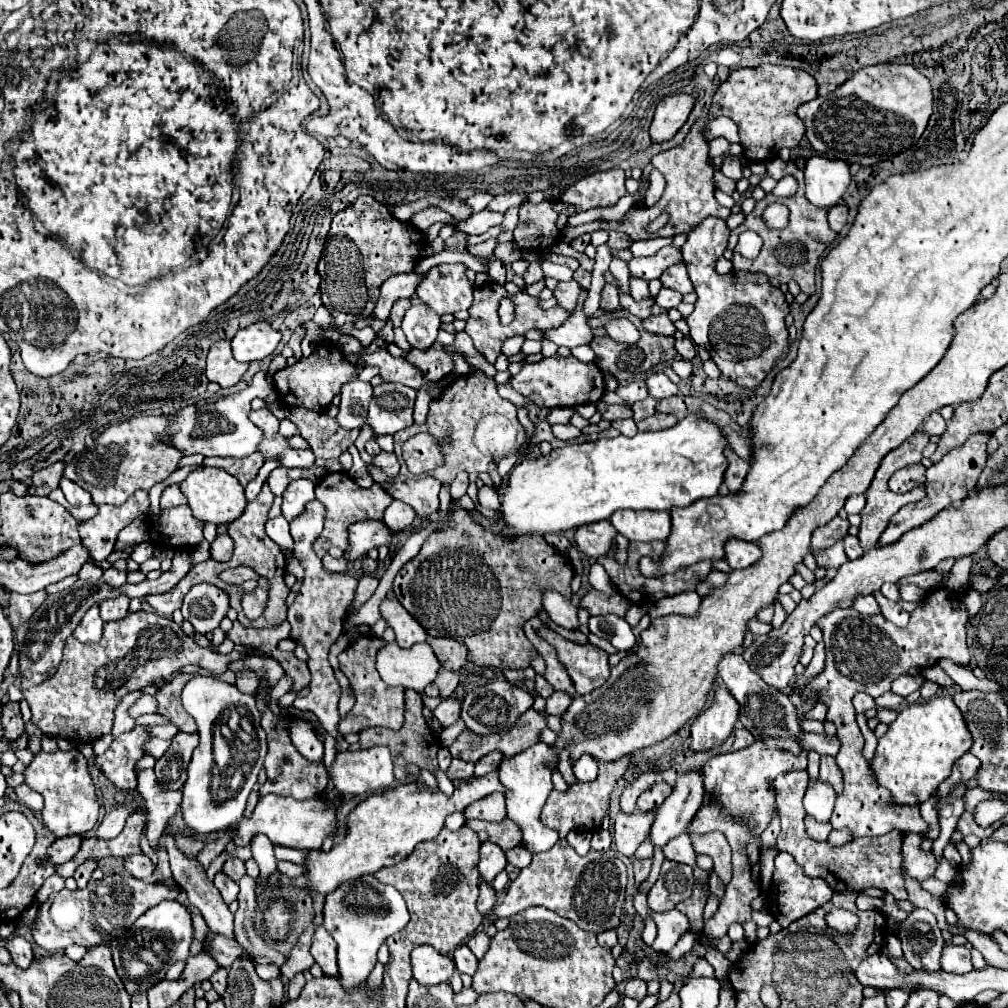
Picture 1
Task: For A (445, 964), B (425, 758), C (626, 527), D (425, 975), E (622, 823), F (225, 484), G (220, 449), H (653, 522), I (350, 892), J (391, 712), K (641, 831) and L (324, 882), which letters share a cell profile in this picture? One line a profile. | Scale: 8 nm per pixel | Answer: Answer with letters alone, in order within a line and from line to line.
A D
B
C H
E K
F
G
I
J
L

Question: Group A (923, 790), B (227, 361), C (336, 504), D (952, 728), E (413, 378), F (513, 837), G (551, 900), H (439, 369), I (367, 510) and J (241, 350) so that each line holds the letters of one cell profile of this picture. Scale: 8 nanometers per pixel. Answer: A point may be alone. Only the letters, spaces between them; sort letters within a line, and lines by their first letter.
A D
B
C I
E
F
G
H
J

